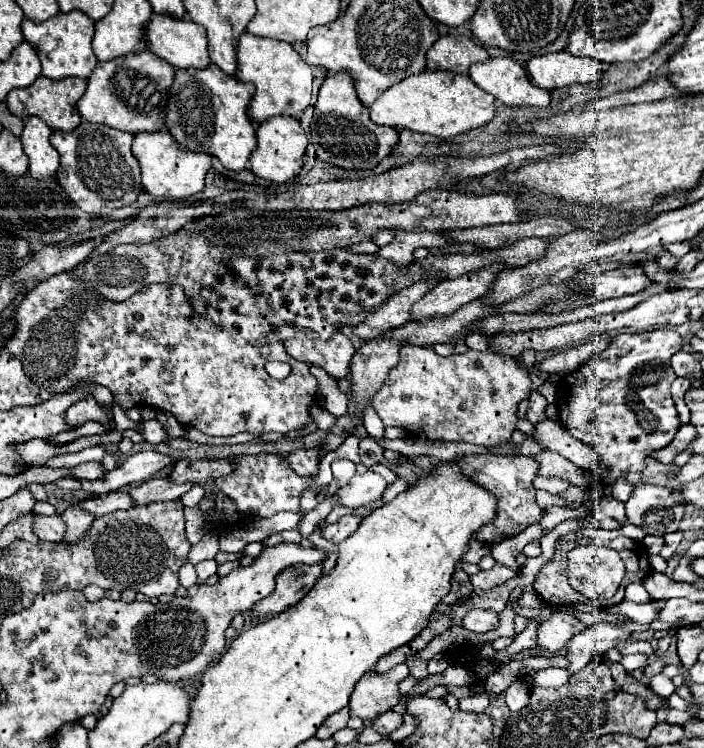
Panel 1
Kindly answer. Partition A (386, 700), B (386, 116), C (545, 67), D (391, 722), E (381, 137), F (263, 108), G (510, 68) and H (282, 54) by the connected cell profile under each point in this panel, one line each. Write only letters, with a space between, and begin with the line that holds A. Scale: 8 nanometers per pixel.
A
B
C
D
E
F H
G

